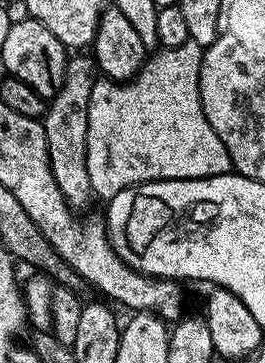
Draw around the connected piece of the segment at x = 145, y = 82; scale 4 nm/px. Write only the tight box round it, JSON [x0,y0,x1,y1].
[87,42,231,200]

